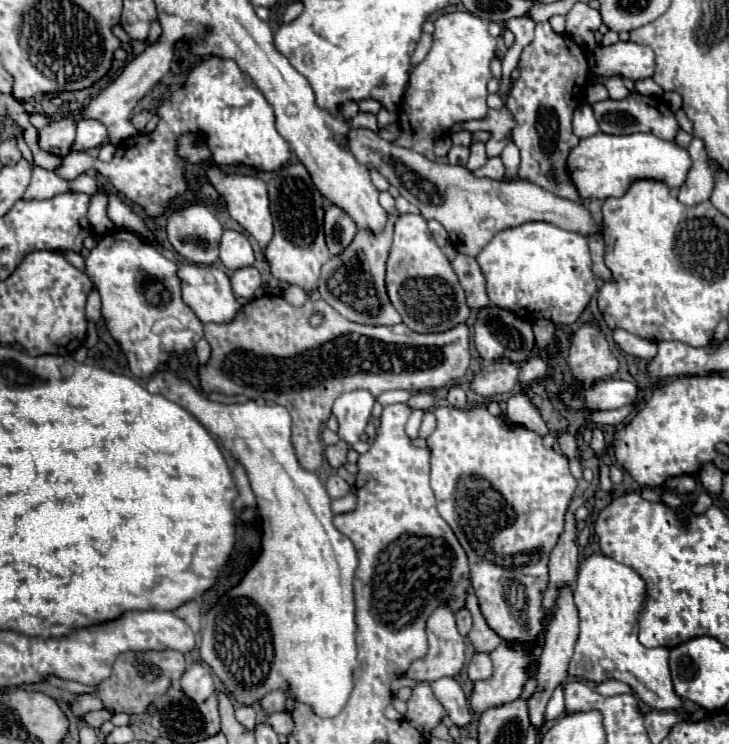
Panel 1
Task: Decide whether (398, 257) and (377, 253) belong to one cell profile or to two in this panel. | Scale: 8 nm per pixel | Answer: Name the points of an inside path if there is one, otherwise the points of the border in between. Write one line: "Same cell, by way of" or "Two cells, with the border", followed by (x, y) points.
Two cells, with the border (388, 214), (395, 214), (397, 221), (394, 225), (394, 236), (389, 257), (386, 261), (385, 286), (391, 304), (401, 315), (402, 323)

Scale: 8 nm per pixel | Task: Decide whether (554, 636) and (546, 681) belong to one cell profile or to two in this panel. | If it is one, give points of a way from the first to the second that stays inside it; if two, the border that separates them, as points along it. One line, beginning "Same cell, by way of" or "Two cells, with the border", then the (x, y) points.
Same cell, by way of (552, 645)

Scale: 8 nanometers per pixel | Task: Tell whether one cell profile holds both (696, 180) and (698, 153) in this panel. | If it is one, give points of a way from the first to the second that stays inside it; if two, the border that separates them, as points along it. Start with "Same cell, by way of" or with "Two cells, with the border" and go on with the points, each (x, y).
Same cell, by way of (700, 167)

